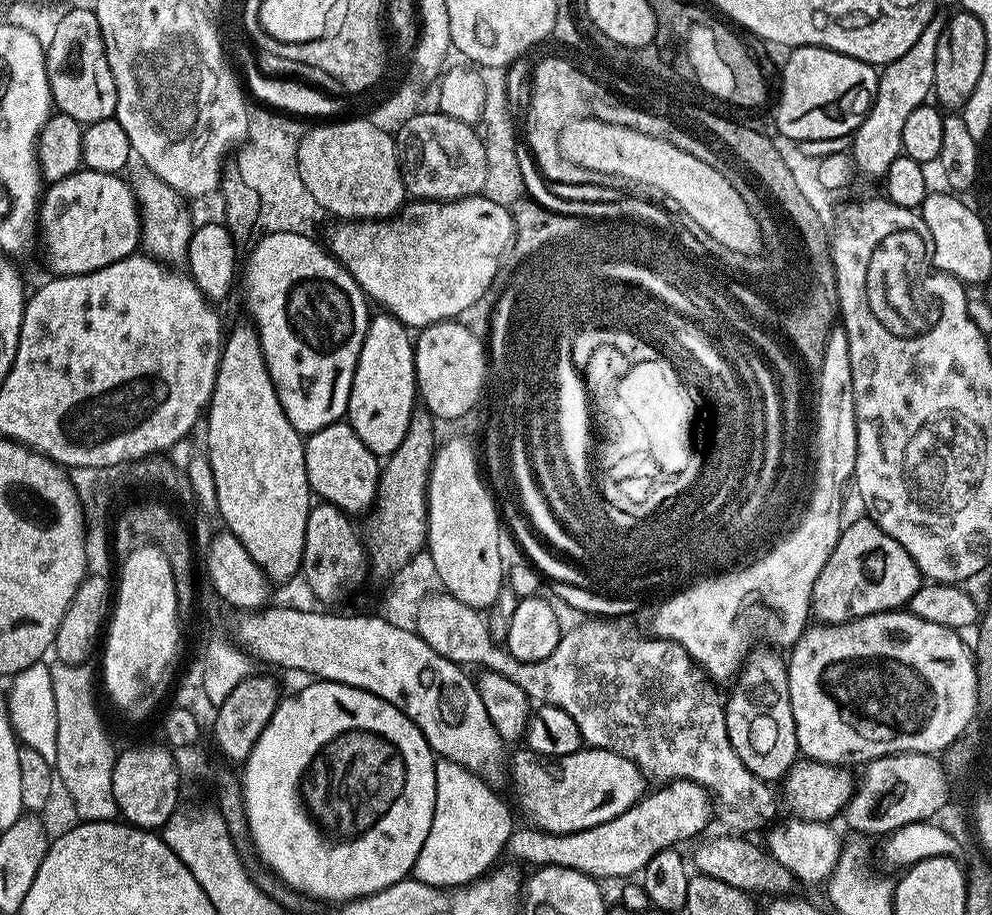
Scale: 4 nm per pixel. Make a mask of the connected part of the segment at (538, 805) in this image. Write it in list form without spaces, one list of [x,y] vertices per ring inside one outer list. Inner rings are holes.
[[[584,746],[555,762],[545,762],[531,751],[523,751],[513,754],[512,764],[537,829],[550,833],[584,831],[614,819],[641,799],[638,769],[626,757]]]

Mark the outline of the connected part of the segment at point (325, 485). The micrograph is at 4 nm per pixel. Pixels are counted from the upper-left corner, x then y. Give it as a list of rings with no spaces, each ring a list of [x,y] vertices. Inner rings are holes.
[[[337,422],[311,433],[304,440],[308,487],[321,501],[355,514],[373,507],[380,491],[381,457],[374,455],[347,422]],[[320,495],[320,496],[319,496]]]

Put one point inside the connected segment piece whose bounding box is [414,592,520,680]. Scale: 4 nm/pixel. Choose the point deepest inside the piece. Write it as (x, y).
(458, 632)

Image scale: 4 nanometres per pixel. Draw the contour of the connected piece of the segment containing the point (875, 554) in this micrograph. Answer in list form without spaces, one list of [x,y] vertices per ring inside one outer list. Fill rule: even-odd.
[[[863,518],[841,531],[837,545],[813,584],[811,615],[821,625],[833,626],[842,618],[873,616],[903,609],[919,590],[922,577],[906,550],[873,520]]]

